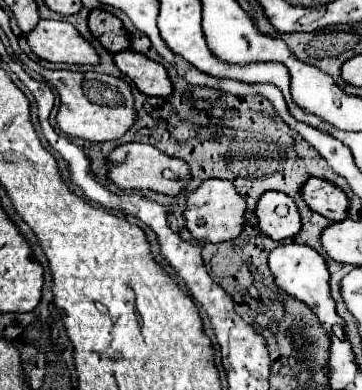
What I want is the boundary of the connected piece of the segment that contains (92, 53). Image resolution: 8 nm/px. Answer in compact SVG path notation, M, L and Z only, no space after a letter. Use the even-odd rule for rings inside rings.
M42 19L26 35L32 51L52 63L98 65L100 57L92 43L88 43L72 23Z

